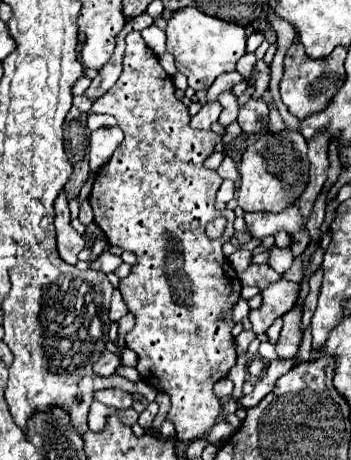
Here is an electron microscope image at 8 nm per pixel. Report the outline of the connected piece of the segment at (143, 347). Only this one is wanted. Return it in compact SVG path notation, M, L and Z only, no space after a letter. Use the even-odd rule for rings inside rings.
M140 32L128 33L125 42L120 77L112 91L92 103L92 113L108 113L116 117L118 127L124 131L124 141L116 147L110 161L96 173L90 205L94 209L94 223L106 233L108 243L136 255L132 273L126 279L120 279L118 285L130 313L136 315L136 327L126 335L126 345L138 355L136 369L140 379L156 391L170 395L172 409L166 419L174 423L176 441L192 443L194 439L204 437L220 417L222 399L212 387L228 375L238 357L236 337L232 335L232 309L240 299L242 285L222 251L222 245L234 237L236 215L216 211L214 199L222 177L204 167L204 161L214 153L220 135L190 129L188 107L176 99L172 77L162 69L158 57L144 43ZM222 215L228 219L226 231L218 241L210 241L206 237L206 225Z

